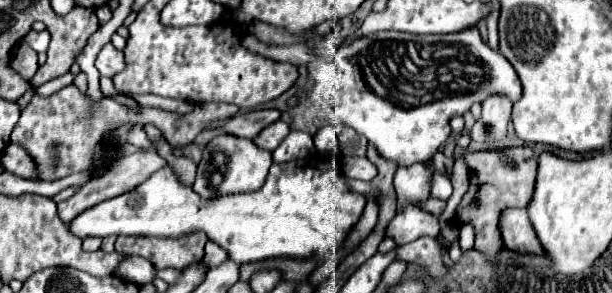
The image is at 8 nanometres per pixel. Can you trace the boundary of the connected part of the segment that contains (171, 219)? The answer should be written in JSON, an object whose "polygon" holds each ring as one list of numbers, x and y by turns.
{"polygon":[[309,156,295,162,273,164,267,182,257,192,223,196,205,204,191,186,183,186,173,170,165,166,133,192,105,200,71,220,69,232,77,238,87,236,167,236,177,238,203,230,209,240,227,250,237,264,267,258,309,260,345,246,349,232,359,222,367,198,353,192,341,168,333,168,325,156]]}

